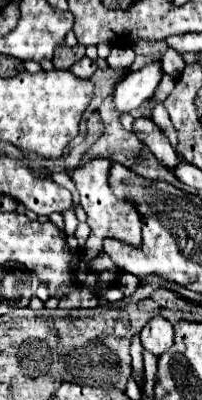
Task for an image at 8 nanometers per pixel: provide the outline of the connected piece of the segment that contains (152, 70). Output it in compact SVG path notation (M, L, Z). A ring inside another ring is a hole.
M153 58L143 68L129 72L117 84L117 90L113 94L113 102L115 102L117 110L131 112L131 110L139 108L143 102L147 102L155 94L161 78L163 78L163 68L161 68L159 58Z

